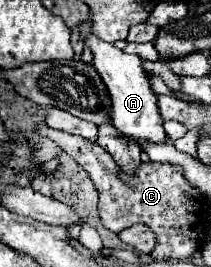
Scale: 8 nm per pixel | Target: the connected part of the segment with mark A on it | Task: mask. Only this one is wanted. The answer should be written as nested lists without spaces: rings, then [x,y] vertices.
[[[89,34],[85,38],[85,46],[91,48],[93,52],[93,66],[99,72],[99,76],[103,78],[109,94],[111,94],[111,102],[113,102],[113,110],[111,110],[111,120],[113,126],[121,132],[127,134],[133,140],[149,140],[149,142],[165,142],[167,136],[163,132],[163,118],[159,114],[157,108],[157,96],[151,90],[149,78],[141,68],[141,58],[137,54],[127,54],[123,50],[119,50],[115,44],[107,44],[103,40],[99,40],[95,34]]]

